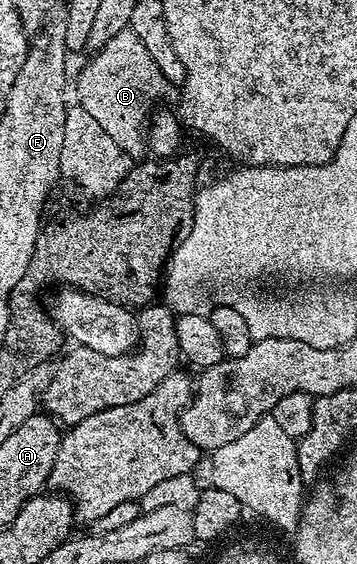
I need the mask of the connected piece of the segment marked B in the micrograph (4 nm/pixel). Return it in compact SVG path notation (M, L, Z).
M128 28L119 32L119 36L107 40L103 48L92 51L91 57L93 59L82 68L81 75L77 78L76 101L83 108L87 108L87 113L103 127L103 132L107 132L107 136L115 140L117 149L122 155L130 154L133 157L131 159L140 159L147 150L147 131L155 110L153 105L164 96L165 90L170 89L169 81L165 79L163 72L159 72L155 60L151 60L147 48L143 48L143 43L139 41L139 36L135 36L135 32L131 32Z

